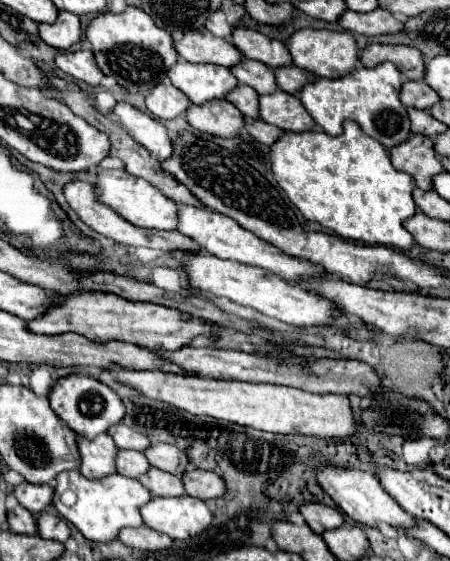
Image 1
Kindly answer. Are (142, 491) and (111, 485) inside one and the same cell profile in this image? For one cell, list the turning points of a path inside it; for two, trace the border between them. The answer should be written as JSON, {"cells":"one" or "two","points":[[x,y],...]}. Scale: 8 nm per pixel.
{"cells":"one","points":[[126,484]]}

